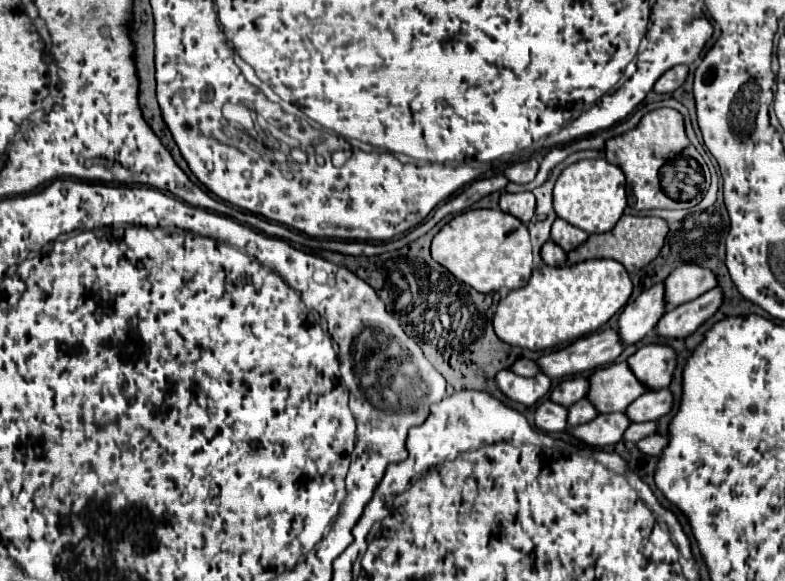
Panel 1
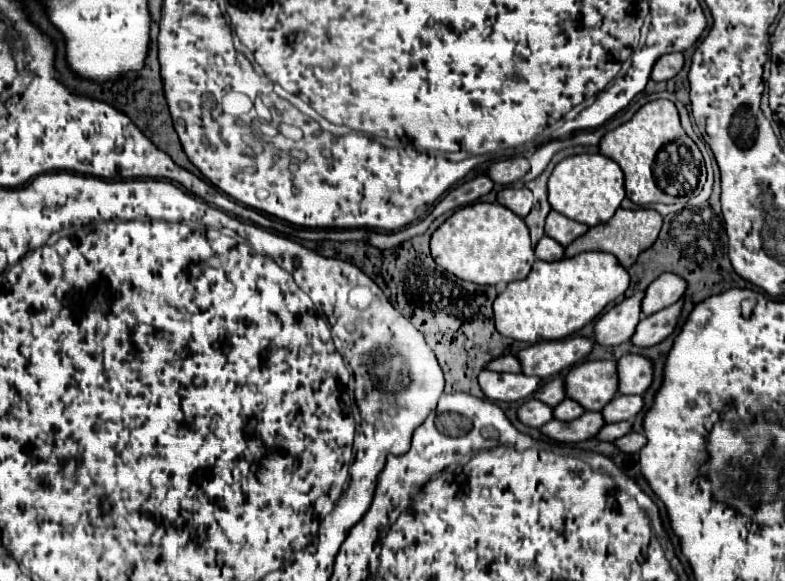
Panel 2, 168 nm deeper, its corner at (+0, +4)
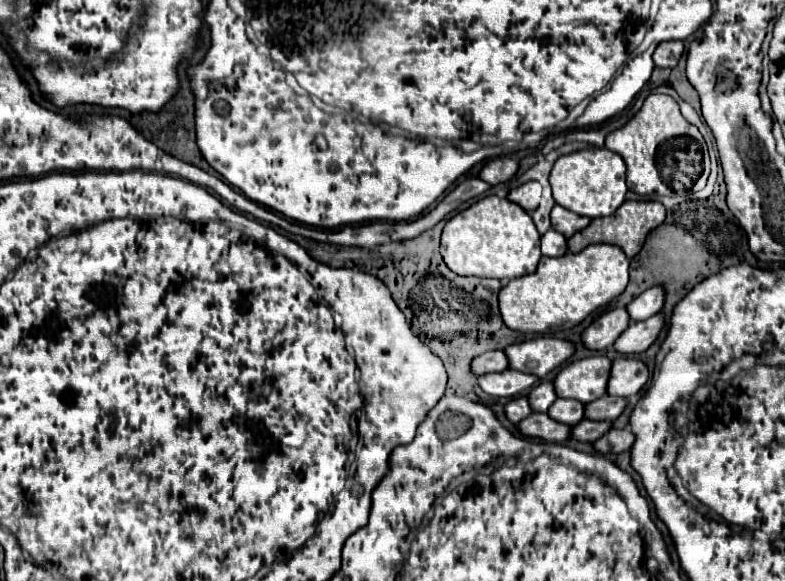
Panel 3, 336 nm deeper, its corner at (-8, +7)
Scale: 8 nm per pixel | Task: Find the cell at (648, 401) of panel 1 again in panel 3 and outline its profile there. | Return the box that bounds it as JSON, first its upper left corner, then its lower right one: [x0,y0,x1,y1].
[585,396,627,420]

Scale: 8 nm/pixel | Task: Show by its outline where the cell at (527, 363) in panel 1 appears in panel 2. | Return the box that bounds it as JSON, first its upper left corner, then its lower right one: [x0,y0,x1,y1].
[487,355,521,373]

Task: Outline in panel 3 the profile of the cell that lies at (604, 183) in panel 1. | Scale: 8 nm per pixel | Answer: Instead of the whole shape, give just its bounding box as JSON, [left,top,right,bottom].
[549,148,627,218]

